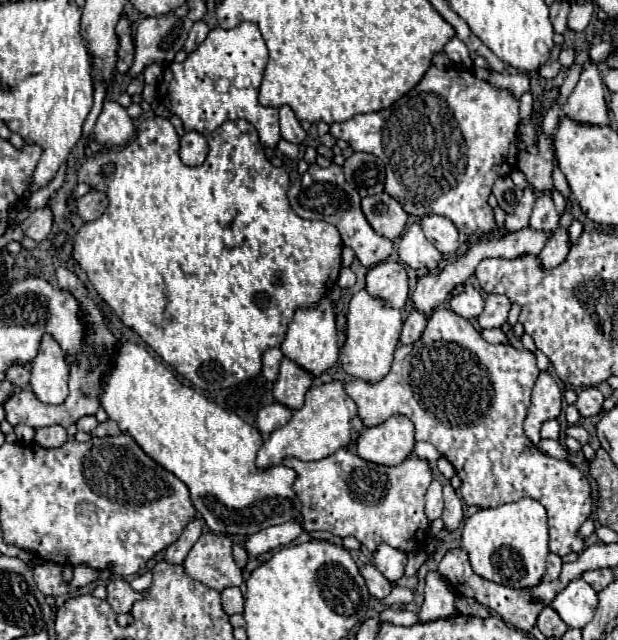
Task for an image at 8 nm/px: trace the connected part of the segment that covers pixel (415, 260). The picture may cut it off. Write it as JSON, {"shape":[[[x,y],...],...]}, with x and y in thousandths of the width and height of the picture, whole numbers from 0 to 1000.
{"shape":[[[680,348],[663,352],[650,370],[647,370],[647,383],[644,383],[644,395],[647,405],[663,414],[667,420],[709,420],[712,408],[715,408],[715,395],[686,370]]]}

